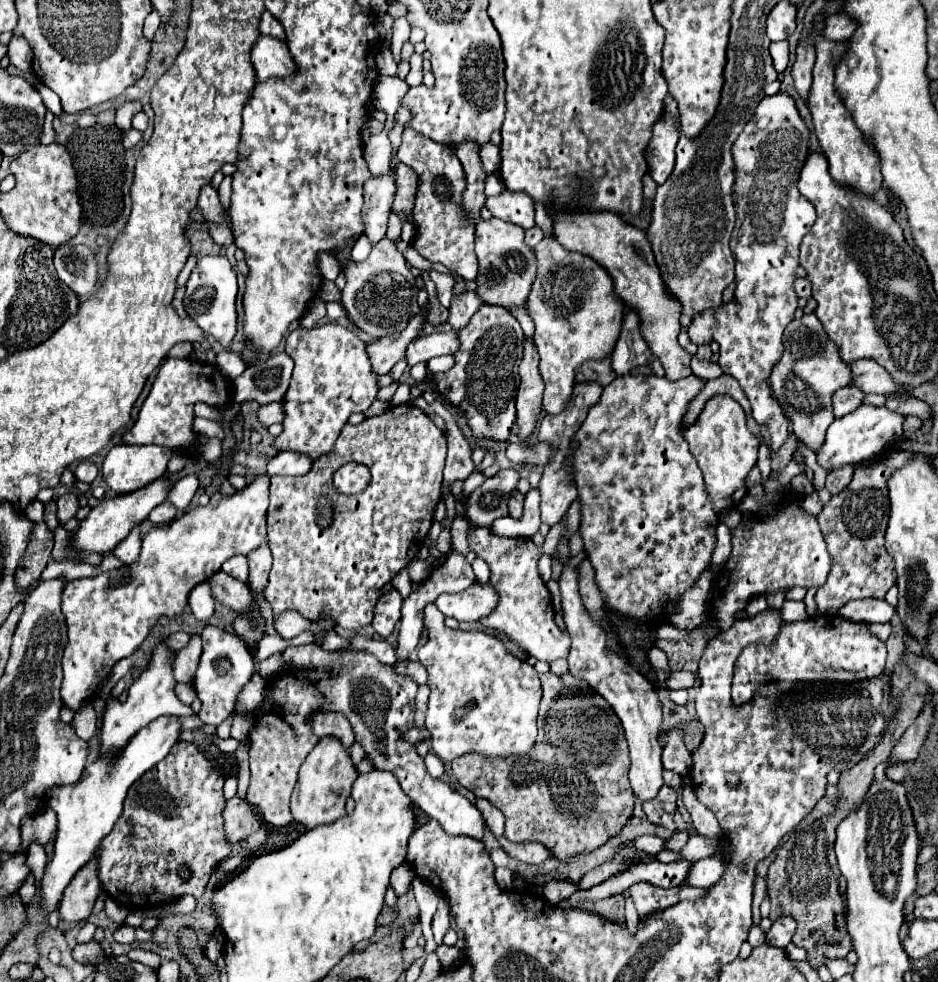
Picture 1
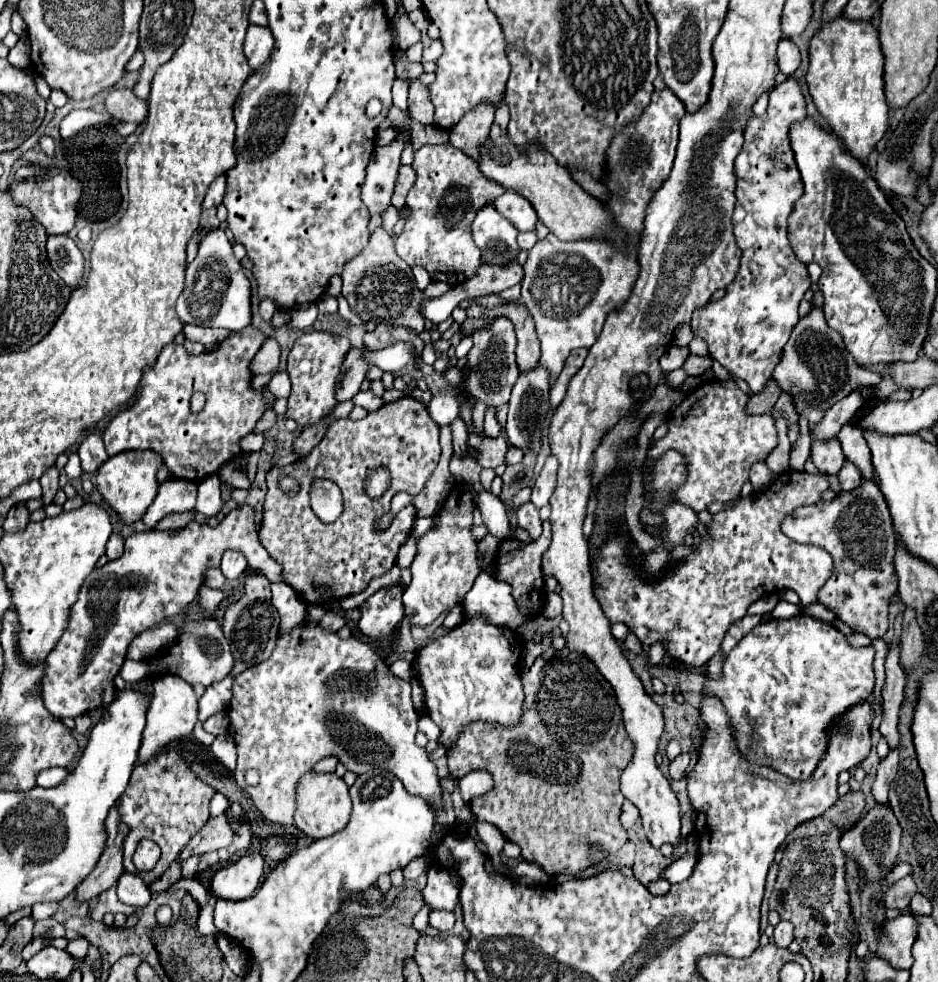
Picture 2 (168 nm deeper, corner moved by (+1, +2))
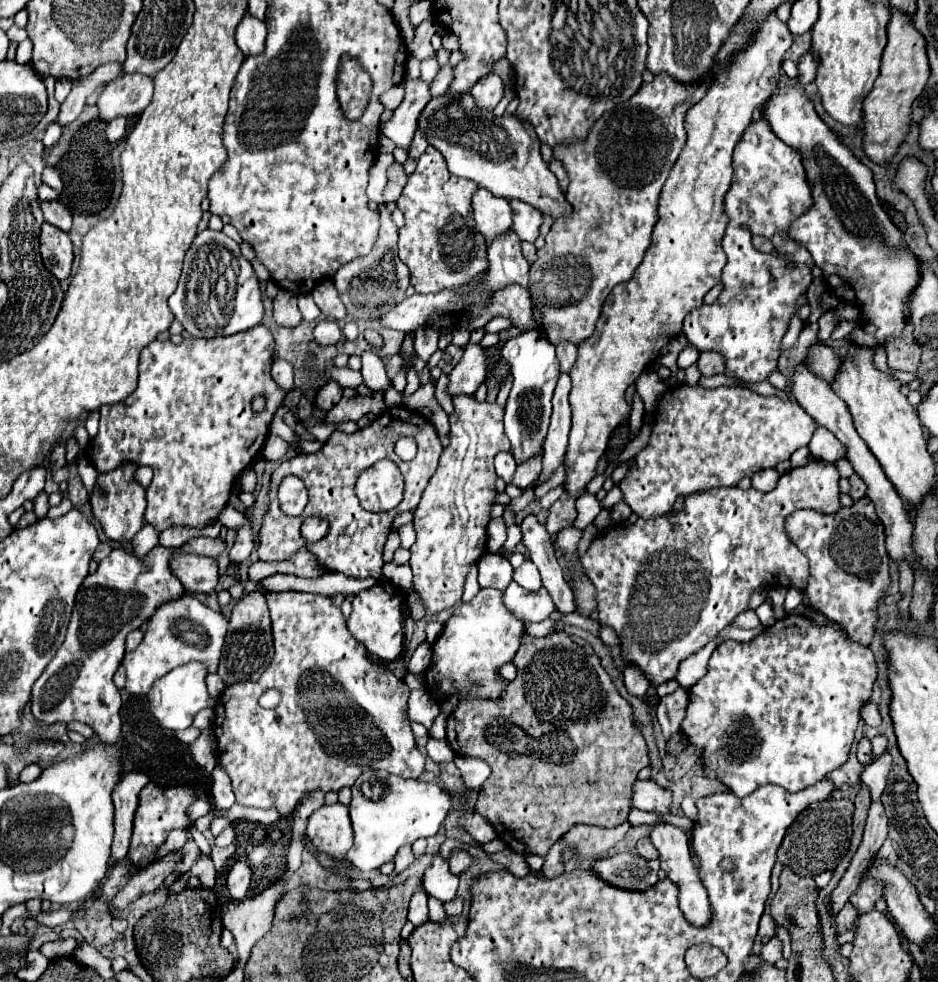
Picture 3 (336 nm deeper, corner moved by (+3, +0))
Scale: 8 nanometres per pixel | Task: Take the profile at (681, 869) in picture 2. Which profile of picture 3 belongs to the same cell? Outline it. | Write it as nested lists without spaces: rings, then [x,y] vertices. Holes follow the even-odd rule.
[[[620,853],[594,859],[592,871],[608,885],[630,891],[646,891],[658,881],[660,863],[648,861],[634,853]]]

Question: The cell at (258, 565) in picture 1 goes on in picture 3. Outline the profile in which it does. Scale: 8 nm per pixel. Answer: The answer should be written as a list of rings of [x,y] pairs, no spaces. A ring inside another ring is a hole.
[[[260,591],[248,593],[232,609],[230,631],[226,635],[222,657],[218,665],[218,675],[226,685],[240,681],[258,681],[266,671],[266,665],[272,661],[272,631],[270,631],[270,613],[266,607],[266,597]]]

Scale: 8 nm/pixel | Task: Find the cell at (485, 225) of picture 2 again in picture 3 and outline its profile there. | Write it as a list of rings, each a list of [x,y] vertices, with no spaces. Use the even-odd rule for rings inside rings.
[[[478,189],[474,193],[472,211],[476,227],[488,243],[512,227],[510,201],[506,201],[504,197],[494,197],[492,193],[486,193],[486,189]]]

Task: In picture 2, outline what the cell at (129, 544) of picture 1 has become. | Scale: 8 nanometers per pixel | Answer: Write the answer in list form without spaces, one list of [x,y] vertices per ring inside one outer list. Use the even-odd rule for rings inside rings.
[[[112,535],[112,539],[106,545],[106,557],[116,559],[124,553],[124,537],[122,535]]]

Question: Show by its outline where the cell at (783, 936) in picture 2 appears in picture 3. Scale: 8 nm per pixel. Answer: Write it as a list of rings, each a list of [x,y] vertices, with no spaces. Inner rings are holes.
[[[772,937],[770,941],[766,941],[764,947],[762,947],[760,957],[762,957],[766,963],[776,963],[778,959],[782,959],[782,941],[780,941],[778,937]]]

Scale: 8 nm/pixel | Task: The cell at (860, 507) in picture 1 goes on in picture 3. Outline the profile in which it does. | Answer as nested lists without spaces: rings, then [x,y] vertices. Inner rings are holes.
[[[864,497],[834,515],[802,509],[786,519],[786,531],[810,561],[810,581],[806,587],[810,607],[840,625],[848,639],[870,645],[876,625],[876,605],[890,585],[884,525],[874,511],[874,503]]]

